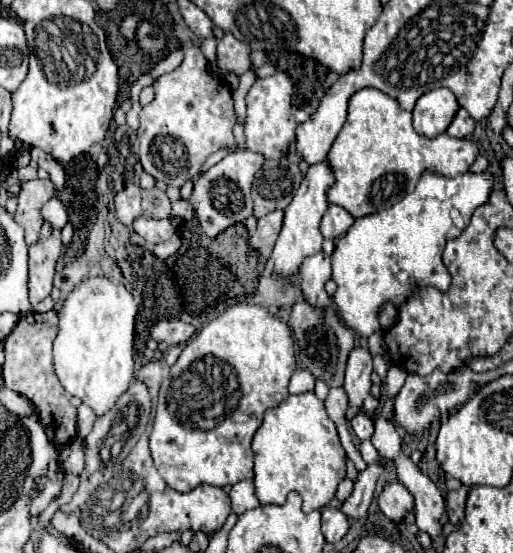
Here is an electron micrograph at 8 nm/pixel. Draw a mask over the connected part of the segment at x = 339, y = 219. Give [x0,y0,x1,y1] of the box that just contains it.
[321,204,355,238]

